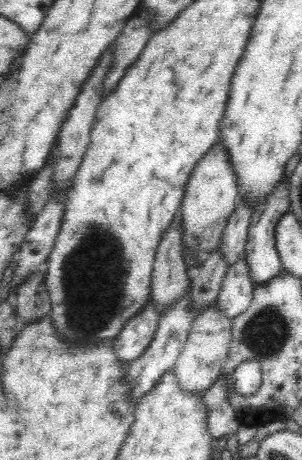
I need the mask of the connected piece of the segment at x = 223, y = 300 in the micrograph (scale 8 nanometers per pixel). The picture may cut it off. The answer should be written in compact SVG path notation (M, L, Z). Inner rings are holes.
M245 254L230 264L222 288L218 295L217 307L225 315L233 318L243 314L249 307L254 296L255 282L251 279L251 267Z

